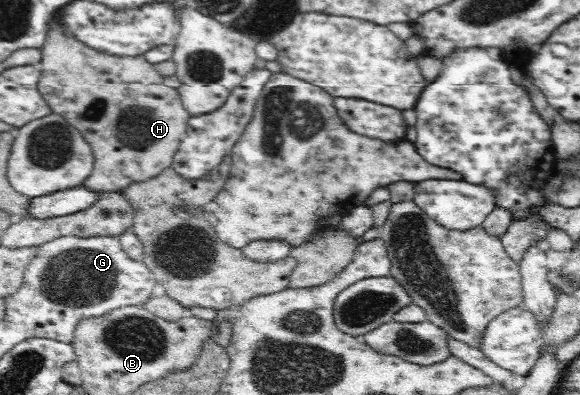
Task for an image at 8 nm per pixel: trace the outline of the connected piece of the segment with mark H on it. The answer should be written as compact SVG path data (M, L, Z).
M54 16L48 23L45 45L40 50L41 59L38 81L39 92L51 106L54 113L76 127L92 147L94 169L90 177L83 181L88 189L99 192L115 192L127 189L132 183L140 183L153 178L168 169L185 137L190 123L190 113L182 104L178 89L165 86L163 76L143 55L137 57L115 57L114 54L99 53L65 32L61 18Z

